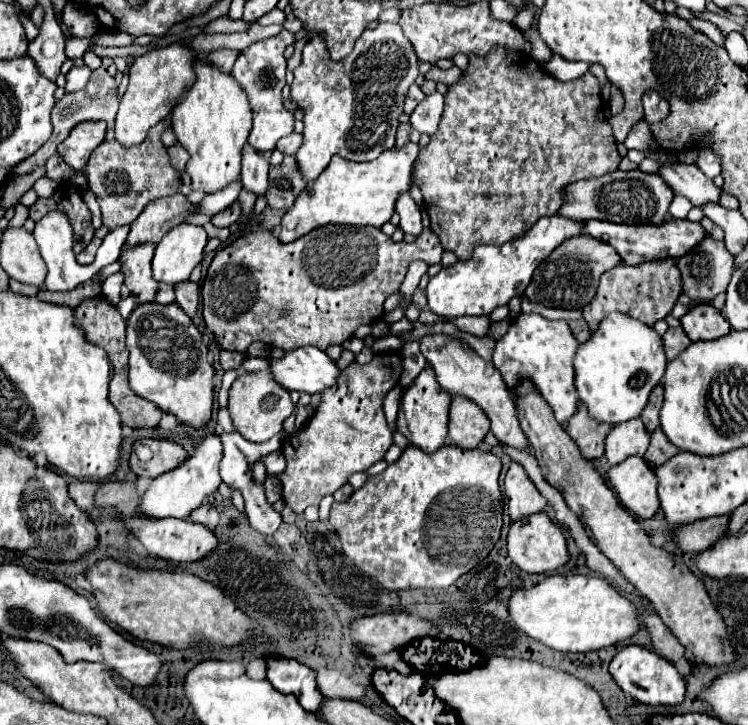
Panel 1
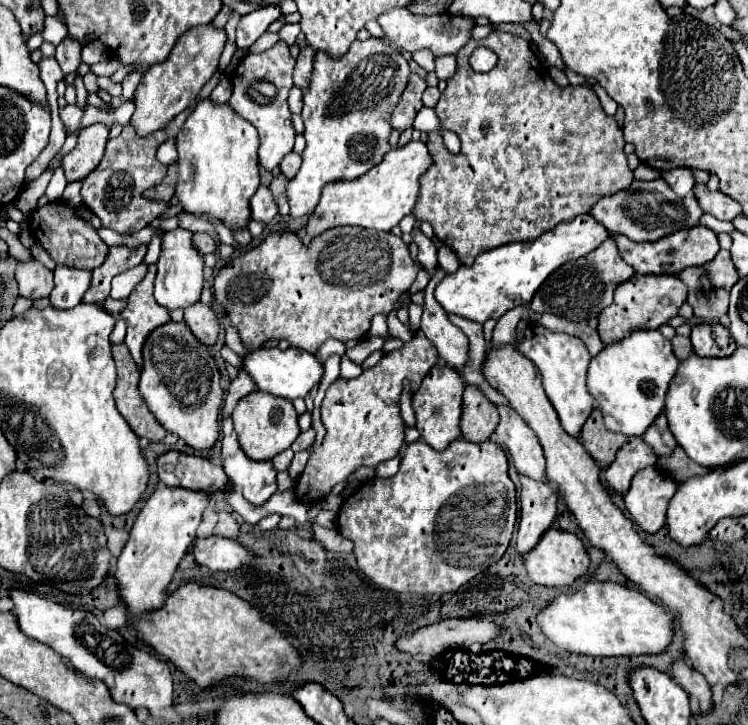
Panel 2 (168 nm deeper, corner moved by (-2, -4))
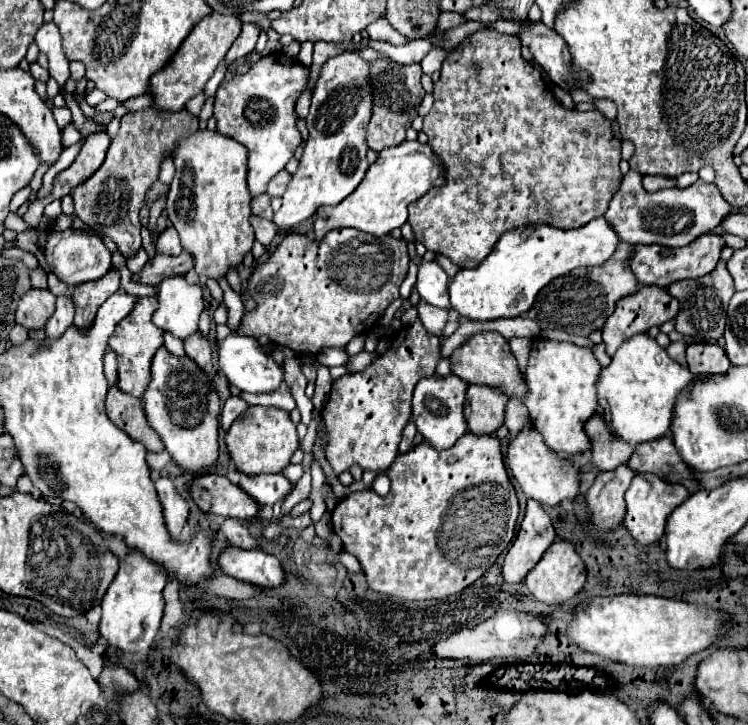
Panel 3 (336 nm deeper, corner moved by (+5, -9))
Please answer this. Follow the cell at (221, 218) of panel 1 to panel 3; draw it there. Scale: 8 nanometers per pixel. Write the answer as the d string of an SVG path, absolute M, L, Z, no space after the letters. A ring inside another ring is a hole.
M183 250L179 256L157 254L151 262L145 264L145 268L139 274L133 274L133 280L157 286L165 276L185 274L191 268L193 268L193 256L187 250Z

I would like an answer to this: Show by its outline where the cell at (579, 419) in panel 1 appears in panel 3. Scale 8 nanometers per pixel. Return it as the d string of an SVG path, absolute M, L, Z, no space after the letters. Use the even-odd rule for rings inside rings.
M593 414L585 424L585 434L591 440L591 454L593 464L599 470L615 470L619 464L625 464L633 454L633 446L613 436L601 416Z

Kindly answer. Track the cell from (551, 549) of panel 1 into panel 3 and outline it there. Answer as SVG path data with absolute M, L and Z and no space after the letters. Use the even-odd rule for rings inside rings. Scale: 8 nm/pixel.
M569 540L553 542L545 550L543 558L535 564L535 568L529 570L529 574L525 576L525 584L527 584L529 592L545 604L561 604L569 598L573 598L585 584L585 564L579 558L579 554L575 552L573 542L569 542Z

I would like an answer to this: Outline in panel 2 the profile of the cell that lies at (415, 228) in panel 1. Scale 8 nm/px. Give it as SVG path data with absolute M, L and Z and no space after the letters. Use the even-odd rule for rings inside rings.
M412 231L414 233L414 243L418 245L420 253L418 253L418 259L420 259L420 265L424 267L424 271L434 277L434 273L438 271L438 259L436 259L436 245L422 233L422 231Z

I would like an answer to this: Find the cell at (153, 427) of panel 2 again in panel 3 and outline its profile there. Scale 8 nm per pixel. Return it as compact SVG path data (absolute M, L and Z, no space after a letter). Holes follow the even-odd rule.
M113 384L107 392L105 406L107 406L107 416L113 420L113 424L117 424L117 428L127 432L133 440L141 442L151 452L163 450L161 438L147 424L143 404L139 398L123 392L117 384Z

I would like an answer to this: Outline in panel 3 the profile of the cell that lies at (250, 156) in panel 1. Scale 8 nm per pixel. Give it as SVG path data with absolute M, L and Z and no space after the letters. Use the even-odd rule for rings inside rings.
M251 214L249 220L251 220L251 226L253 226L253 230L255 230L255 238L257 238L263 246L269 246L271 240L275 238L275 234L277 234L275 224L269 222L269 220L263 220L263 218L257 216L257 214Z

